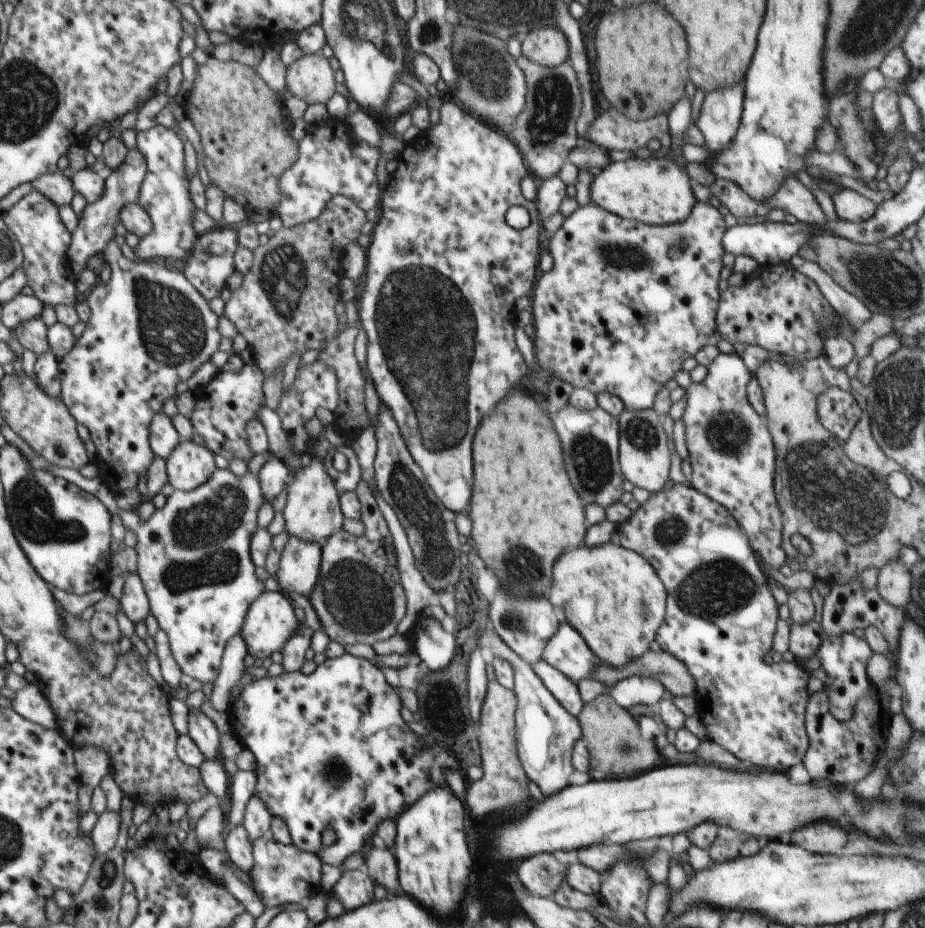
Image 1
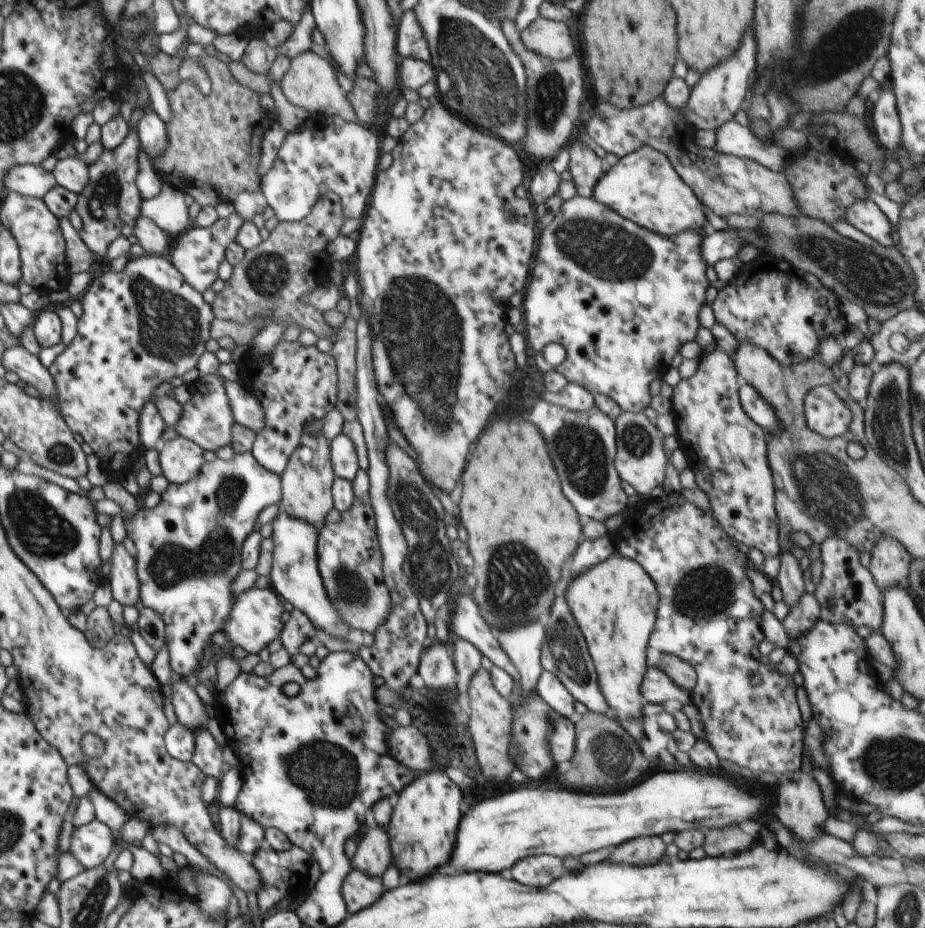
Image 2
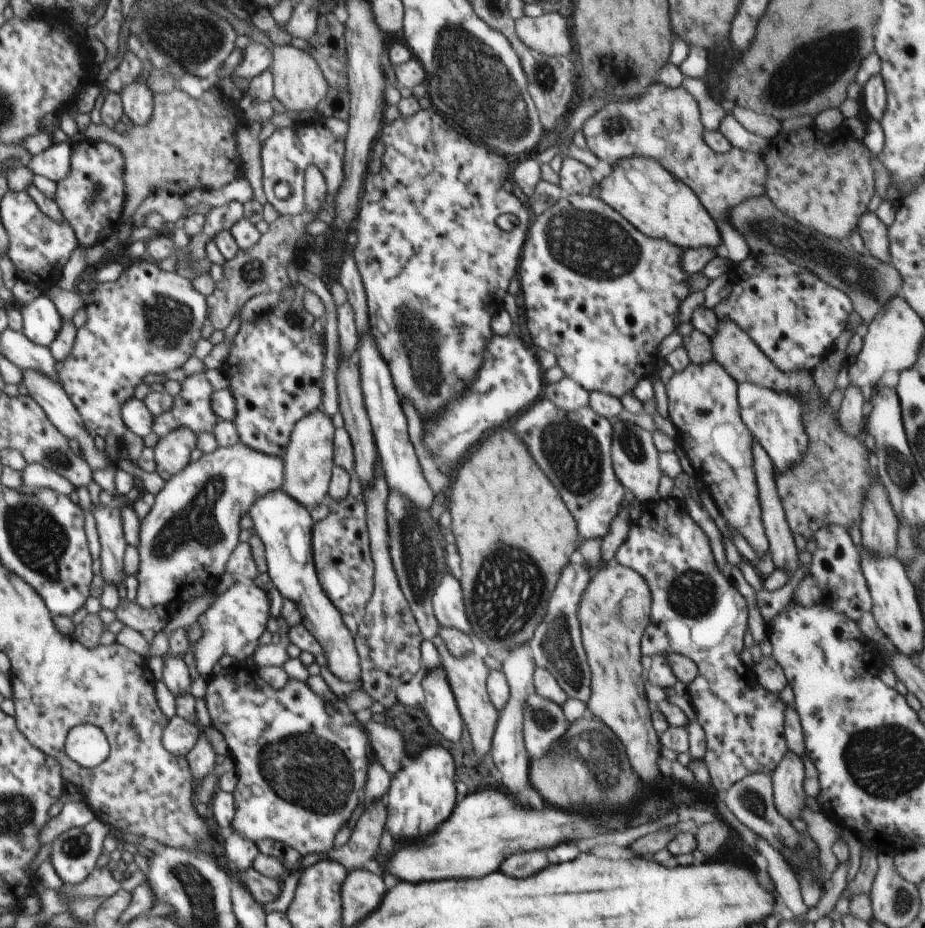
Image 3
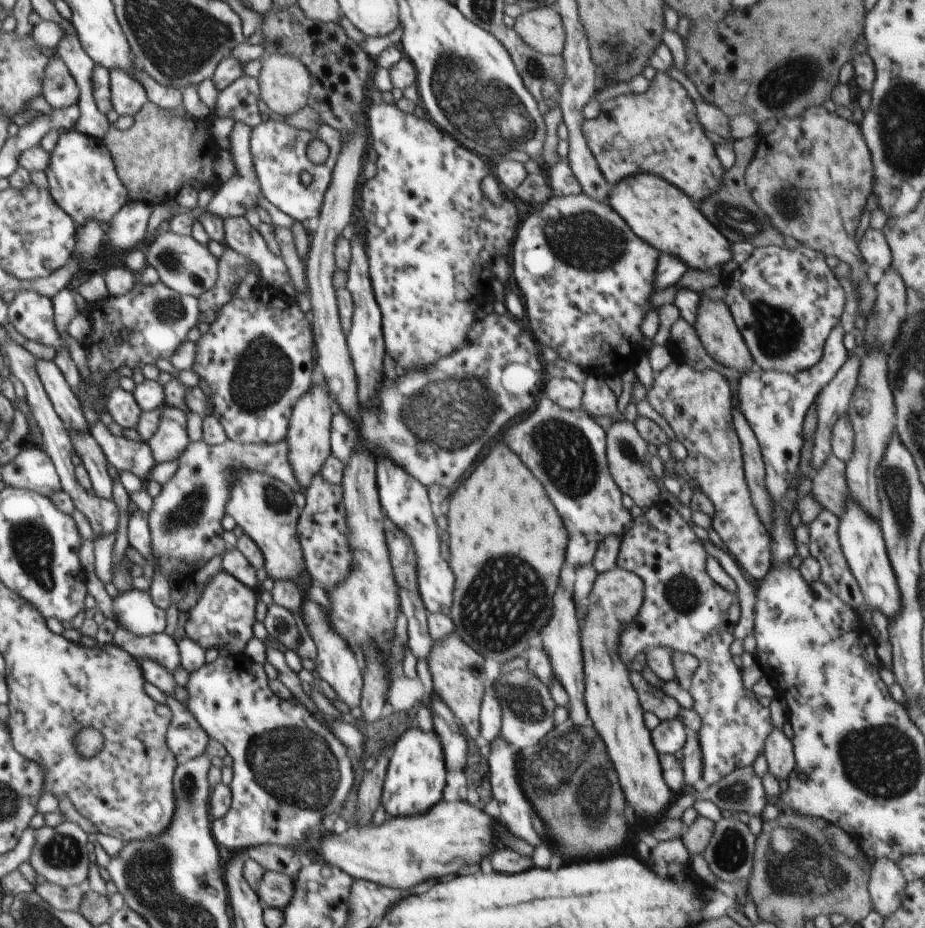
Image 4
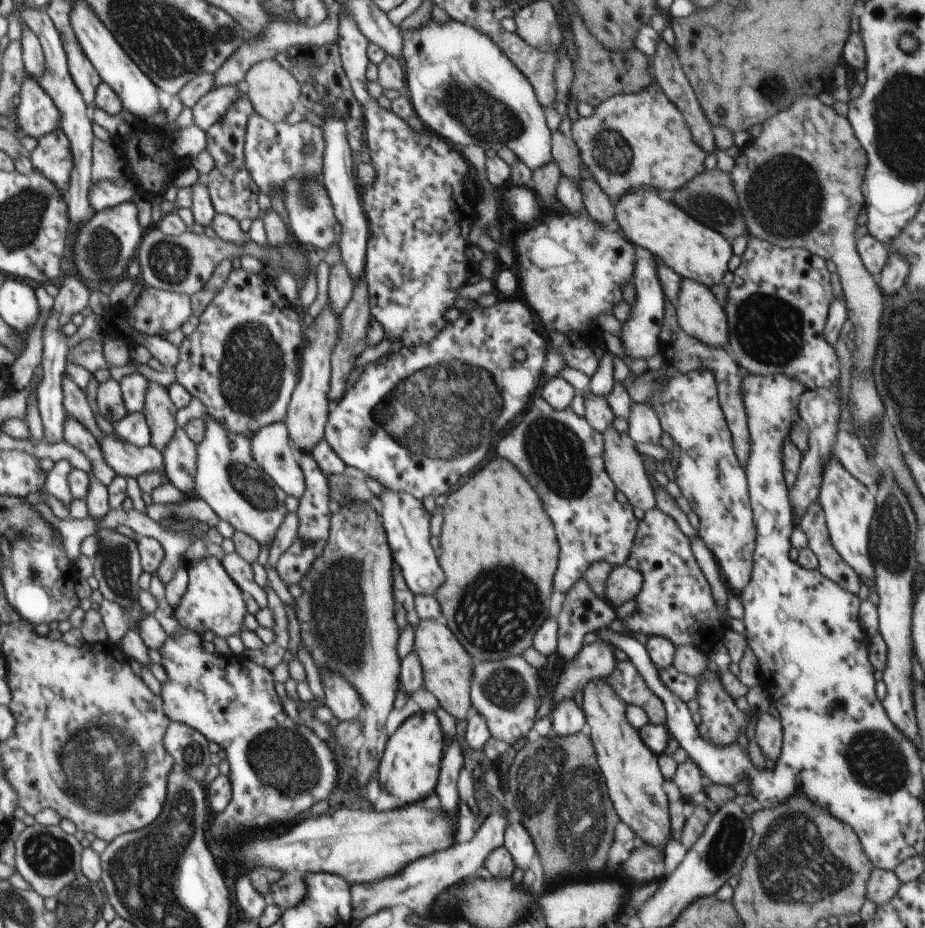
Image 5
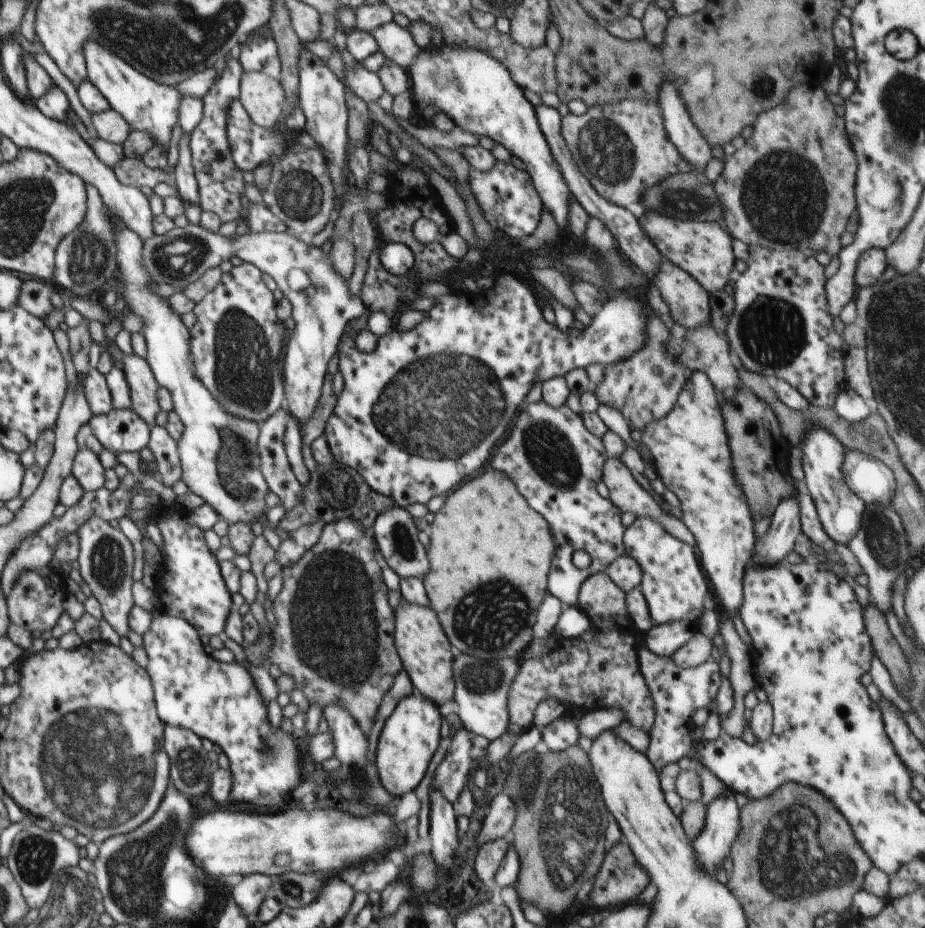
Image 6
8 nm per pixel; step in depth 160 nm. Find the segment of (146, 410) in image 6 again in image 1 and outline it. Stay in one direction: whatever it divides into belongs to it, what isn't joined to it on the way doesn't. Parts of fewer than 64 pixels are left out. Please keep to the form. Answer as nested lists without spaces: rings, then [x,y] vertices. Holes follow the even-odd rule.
[[[181,440],[165,459],[168,483],[175,490],[190,491],[204,484],[216,470],[214,454],[192,440]]]

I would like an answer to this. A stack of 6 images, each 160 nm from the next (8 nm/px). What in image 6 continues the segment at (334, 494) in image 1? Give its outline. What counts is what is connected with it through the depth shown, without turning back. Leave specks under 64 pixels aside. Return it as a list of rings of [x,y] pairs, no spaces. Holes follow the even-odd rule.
[[[202,225],[176,226],[165,235],[152,235],[143,241],[141,263],[153,282],[170,284],[182,291],[208,269],[218,267],[222,261],[234,256],[270,274],[277,288],[293,305],[292,316],[296,327],[289,332],[290,338],[282,356],[284,407],[298,424],[306,423],[317,410],[328,362],[339,350],[339,344],[345,338],[345,328],[350,320],[360,318],[367,308],[360,297],[349,293],[347,282],[334,270],[329,256],[323,254],[320,248],[312,247],[308,239],[298,238],[289,230],[285,233],[249,232],[229,237],[210,232]]]

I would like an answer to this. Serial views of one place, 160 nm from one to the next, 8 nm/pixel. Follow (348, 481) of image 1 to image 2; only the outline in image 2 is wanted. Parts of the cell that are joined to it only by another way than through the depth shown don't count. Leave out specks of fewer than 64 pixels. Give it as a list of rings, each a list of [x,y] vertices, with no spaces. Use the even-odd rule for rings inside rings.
[[[341,433],[329,445],[335,476],[352,482],[360,470],[354,443],[352,443],[349,437]]]

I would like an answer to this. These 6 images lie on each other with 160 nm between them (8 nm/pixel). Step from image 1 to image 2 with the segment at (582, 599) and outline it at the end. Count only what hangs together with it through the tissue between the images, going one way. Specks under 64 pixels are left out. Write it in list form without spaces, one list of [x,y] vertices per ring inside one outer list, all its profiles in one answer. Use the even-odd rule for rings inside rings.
[[[615,553],[572,578],[566,586],[566,602],[587,642],[600,690],[613,708],[612,717],[641,744],[644,700],[640,683],[648,667],[646,648],[659,603],[653,578],[636,559]]]

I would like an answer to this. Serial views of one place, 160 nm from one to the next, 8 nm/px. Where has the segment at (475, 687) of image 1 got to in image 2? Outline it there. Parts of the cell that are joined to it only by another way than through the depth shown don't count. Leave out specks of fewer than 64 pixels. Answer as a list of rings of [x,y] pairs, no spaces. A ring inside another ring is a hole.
[[[457,638],[450,647],[450,655],[453,658],[458,694],[463,699],[468,699],[467,690],[469,689],[471,678],[482,668],[481,652],[470,642]]]

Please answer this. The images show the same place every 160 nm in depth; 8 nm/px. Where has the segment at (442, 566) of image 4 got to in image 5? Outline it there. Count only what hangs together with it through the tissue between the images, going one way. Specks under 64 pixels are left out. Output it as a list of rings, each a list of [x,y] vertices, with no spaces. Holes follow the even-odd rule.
[[[385,489],[377,499],[379,515],[387,534],[387,541],[393,552],[393,562],[402,571],[405,583],[415,595],[435,598],[436,590],[444,584],[444,572],[430,544],[429,520],[432,516],[422,505],[422,500],[414,498],[408,492]]]

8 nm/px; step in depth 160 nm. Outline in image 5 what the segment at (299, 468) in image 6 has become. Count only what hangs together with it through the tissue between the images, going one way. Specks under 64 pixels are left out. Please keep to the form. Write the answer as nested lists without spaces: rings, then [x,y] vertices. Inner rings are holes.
[[[311,453],[300,454],[299,465],[305,476],[305,491],[299,498],[297,517],[299,518],[298,539],[308,543],[322,542],[322,548],[329,538],[331,529],[331,518],[334,515],[334,507],[331,502],[331,490],[328,477],[322,472],[316,461],[311,457]]]

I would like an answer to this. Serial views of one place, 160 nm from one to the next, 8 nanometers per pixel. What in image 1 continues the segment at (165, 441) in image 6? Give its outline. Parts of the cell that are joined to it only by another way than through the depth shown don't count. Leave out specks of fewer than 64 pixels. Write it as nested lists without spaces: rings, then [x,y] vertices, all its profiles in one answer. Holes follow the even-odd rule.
[[[52,464],[44,470],[96,496],[111,516],[120,516],[124,528],[136,535],[136,572],[148,596],[150,612],[159,622],[160,629],[168,636],[172,658],[176,660],[178,668],[187,680],[196,679],[203,685],[212,684],[218,678],[218,668],[226,642],[240,633],[250,604],[266,591],[264,583],[256,578],[256,566],[250,558],[251,537],[256,533],[258,511],[265,502],[258,476],[250,470],[244,476],[236,476],[228,469],[216,468],[212,476],[198,488],[190,491],[174,490],[162,508],[156,509],[148,520],[142,521],[137,510],[122,510],[117,505],[113,493],[100,477],[88,480],[79,470]]]

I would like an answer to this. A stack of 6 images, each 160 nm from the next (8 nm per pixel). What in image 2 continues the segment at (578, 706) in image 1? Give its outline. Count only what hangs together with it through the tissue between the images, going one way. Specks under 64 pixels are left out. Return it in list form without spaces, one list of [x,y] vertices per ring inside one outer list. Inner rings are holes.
[[[543,669],[536,683],[536,692],[558,716],[570,718],[575,712],[575,698],[552,672]]]

